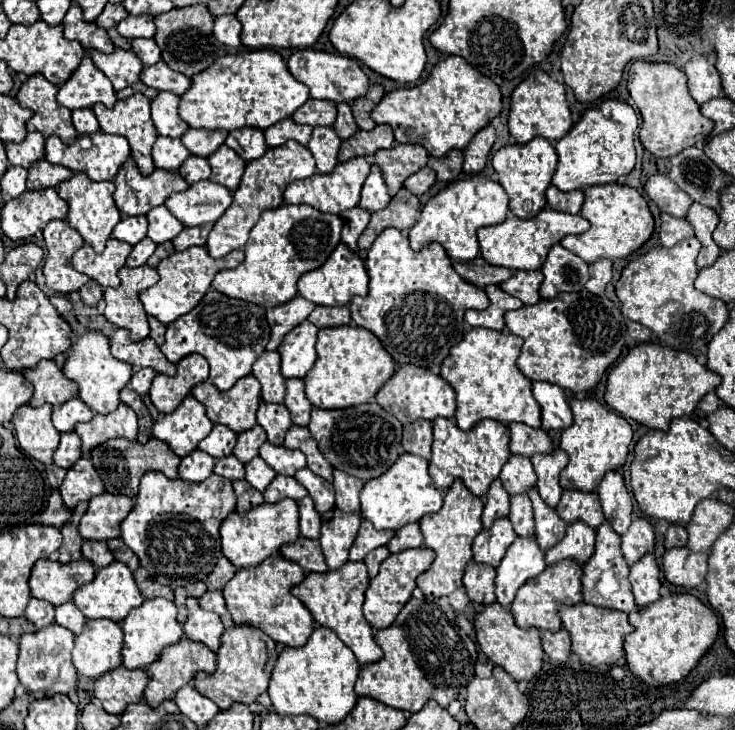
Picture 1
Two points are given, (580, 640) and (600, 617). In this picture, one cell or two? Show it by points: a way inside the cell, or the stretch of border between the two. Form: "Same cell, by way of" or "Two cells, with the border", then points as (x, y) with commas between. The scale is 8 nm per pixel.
Same cell, by way of (582, 623)

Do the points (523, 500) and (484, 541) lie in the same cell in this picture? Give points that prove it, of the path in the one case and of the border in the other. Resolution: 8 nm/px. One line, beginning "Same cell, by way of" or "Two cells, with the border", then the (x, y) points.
Two cells, with the border (508, 517), (511, 521), (511, 524), (513, 525), (513, 528), (515, 529), (515, 532), (518, 534), (518, 537)

